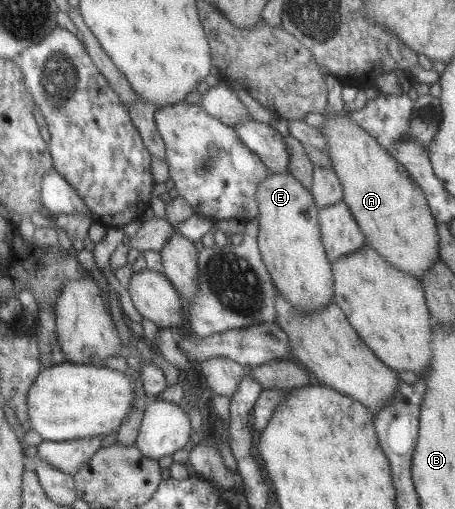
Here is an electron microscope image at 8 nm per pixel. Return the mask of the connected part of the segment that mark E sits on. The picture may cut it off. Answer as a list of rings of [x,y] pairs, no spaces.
[[[269,173],[268,177],[259,183],[255,193],[255,200],[257,201],[257,208],[259,211],[259,214],[256,217],[257,222],[259,223],[257,231],[257,248],[261,255],[262,263],[265,265],[266,271],[269,273],[271,282],[275,287],[275,291],[279,293],[294,309],[297,309],[297,311],[303,311],[304,313],[315,311],[315,309],[321,309],[321,307],[331,303],[333,294],[331,263],[328,263],[328,260],[326,259],[325,251],[321,242],[318,225],[318,208],[314,205],[311,192],[306,191],[304,186],[301,183],[298,183],[298,181],[296,181],[296,179],[294,179],[294,177],[289,173]]]

